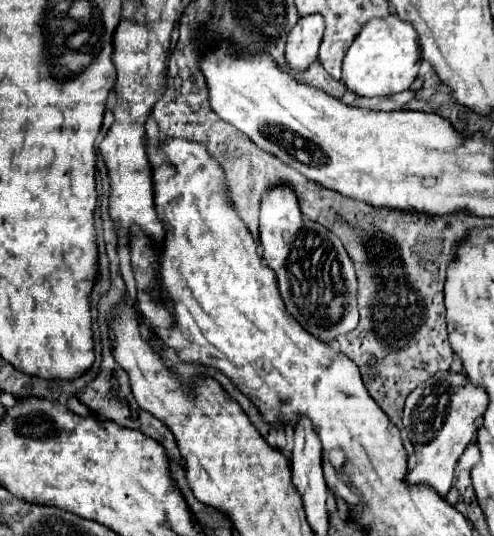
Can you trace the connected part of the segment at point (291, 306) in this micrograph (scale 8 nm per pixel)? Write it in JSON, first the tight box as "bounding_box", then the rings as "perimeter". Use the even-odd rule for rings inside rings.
{"bounding_box":[260,184,358,342],"perimeter":[[[280,184],[262,196],[260,244],[266,264],[276,272],[288,312],[304,330],[322,342],[330,342],[358,326],[354,264],[342,242],[328,228],[302,220],[296,194],[288,184]]]}

